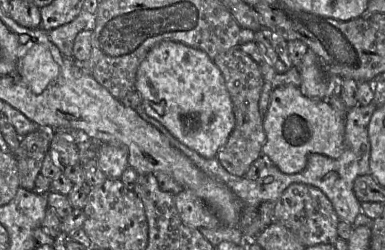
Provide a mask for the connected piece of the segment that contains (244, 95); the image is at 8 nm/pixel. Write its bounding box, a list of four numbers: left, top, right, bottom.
[212,47,266,176]

